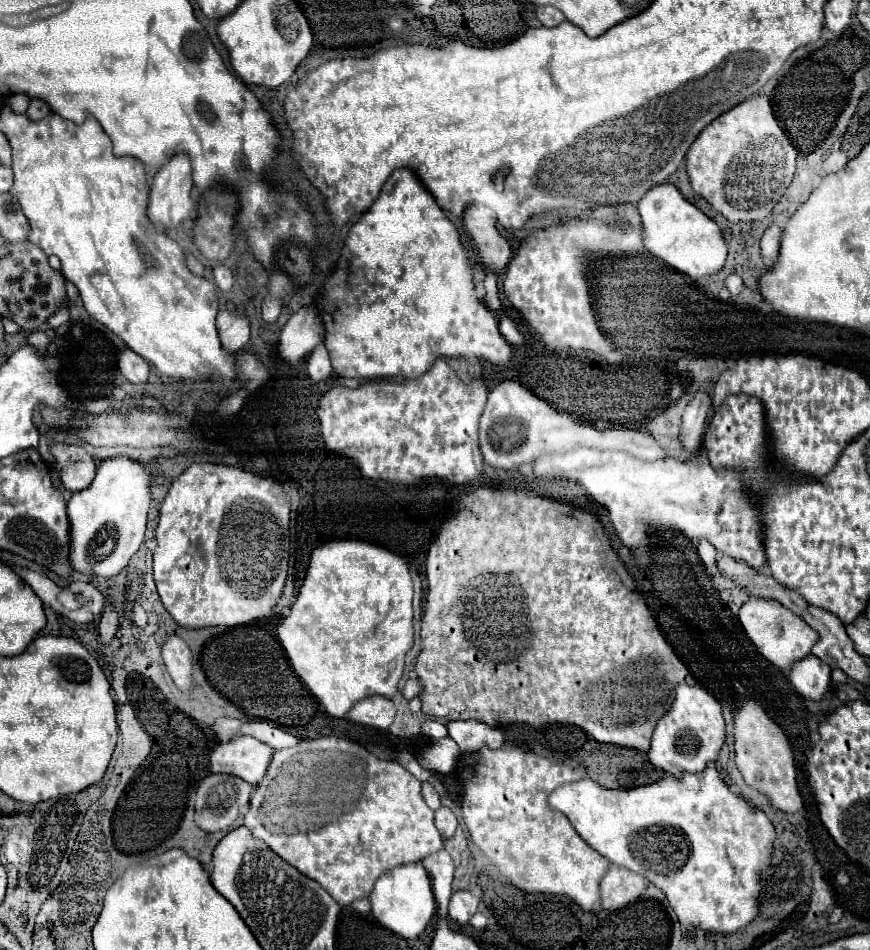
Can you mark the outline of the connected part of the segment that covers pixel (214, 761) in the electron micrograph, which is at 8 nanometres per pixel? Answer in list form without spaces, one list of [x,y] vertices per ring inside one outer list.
[[[238,737],[232,741],[222,741],[210,753],[210,771],[226,773],[258,785],[268,769],[274,749],[260,743],[254,737]]]

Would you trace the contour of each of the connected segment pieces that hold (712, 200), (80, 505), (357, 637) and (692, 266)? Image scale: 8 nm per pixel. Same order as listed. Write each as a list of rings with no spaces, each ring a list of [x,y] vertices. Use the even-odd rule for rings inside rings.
[[[754,95],[712,121],[686,155],[692,189],[728,221],[762,221],[782,199],[796,169],[796,149],[778,127],[768,97]]]
[[[110,455],[100,461],[98,471],[90,487],[80,493],[74,493],[68,501],[68,519],[70,519],[70,563],[78,573],[90,573],[98,577],[114,577],[118,575],[132,555],[140,549],[146,531],[146,517],[150,509],[150,493],[152,493],[154,477],[146,465],[128,455]]]
[[[358,539],[318,545],[312,551],[298,601],[276,629],[294,673],[330,715],[342,717],[354,703],[370,695],[392,699],[406,653],[414,645],[407,557]]]
[[[664,183],[648,191],[638,203],[638,211],[642,219],[644,247],[670,267],[678,269],[680,273],[692,279],[718,273],[724,267],[728,247],[720,227],[698,207],[688,203],[674,185]]]

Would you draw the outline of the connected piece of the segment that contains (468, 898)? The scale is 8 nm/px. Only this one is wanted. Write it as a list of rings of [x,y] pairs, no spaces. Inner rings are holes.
[[[454,891],[452,899],[450,899],[450,911],[448,915],[458,921],[460,925],[466,925],[468,919],[476,913],[480,899],[476,895],[472,895],[470,891]]]

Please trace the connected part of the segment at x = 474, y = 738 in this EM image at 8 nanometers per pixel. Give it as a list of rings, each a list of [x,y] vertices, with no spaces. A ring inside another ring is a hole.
[[[450,721],[448,735],[456,741],[462,755],[474,753],[482,747],[498,749],[504,743],[504,735],[500,729],[494,729],[476,721]]]

